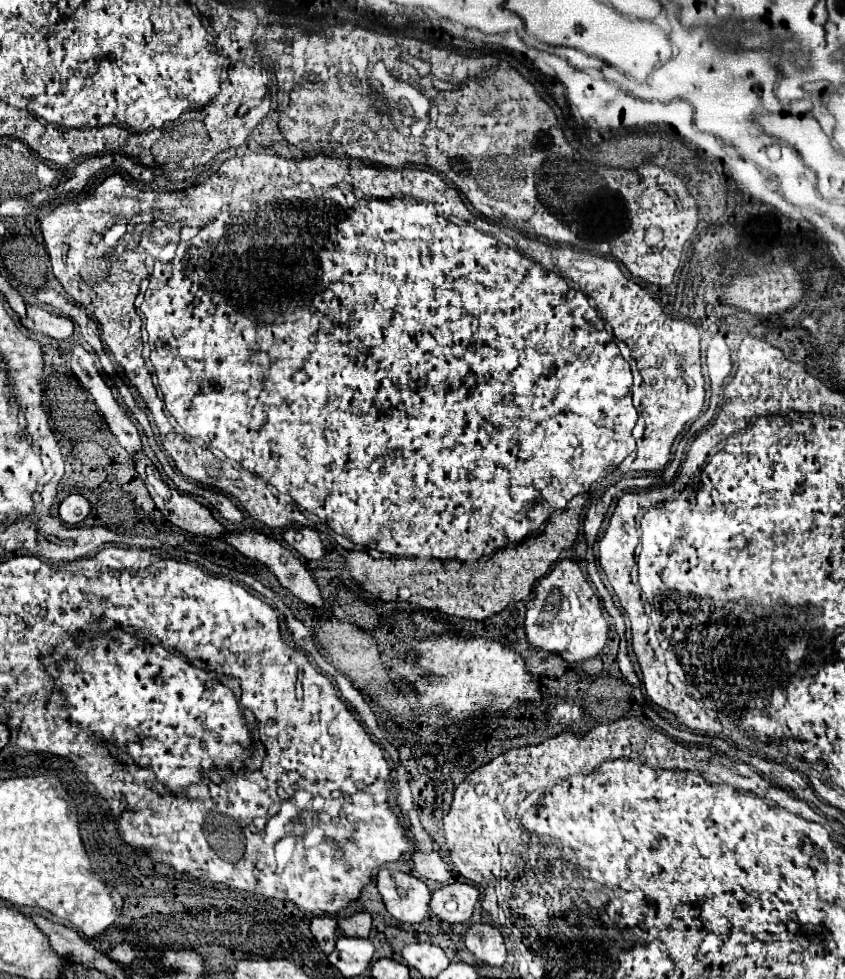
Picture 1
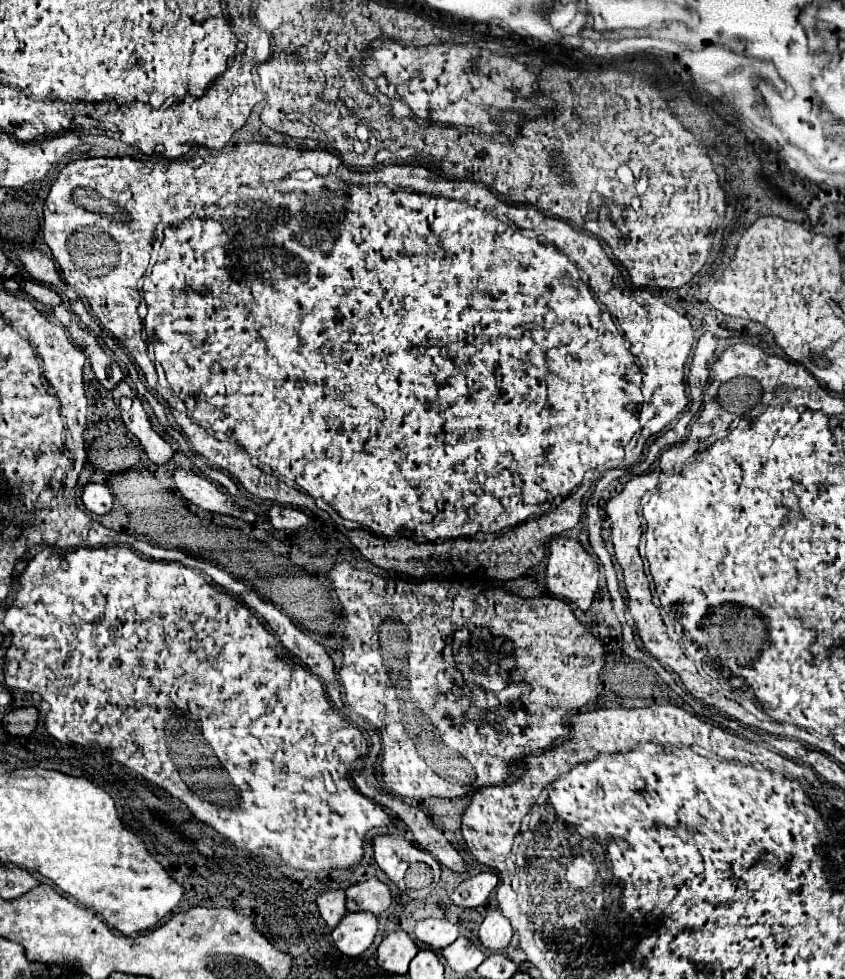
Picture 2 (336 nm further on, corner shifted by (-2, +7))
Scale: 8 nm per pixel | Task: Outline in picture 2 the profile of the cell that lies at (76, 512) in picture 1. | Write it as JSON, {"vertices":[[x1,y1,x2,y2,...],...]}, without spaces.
{"vertices":[[88,483,84,485,84,493,82,493,82,501,86,505,86,509,94,515,104,515,112,509,114,505,114,495,112,489,108,485,100,485,100,483]]}

